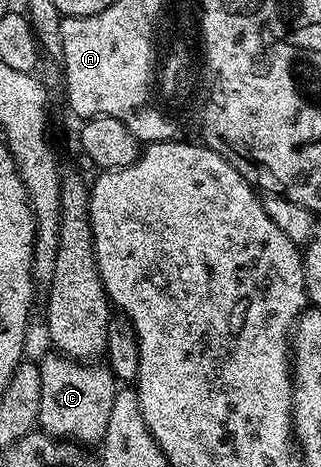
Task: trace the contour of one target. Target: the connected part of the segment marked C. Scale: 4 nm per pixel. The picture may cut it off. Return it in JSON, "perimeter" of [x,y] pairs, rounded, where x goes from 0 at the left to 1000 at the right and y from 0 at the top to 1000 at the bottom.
{"perimeter":[[[162,756],[140,771],[125,771],[121,784],[128,790],[128,880],[115,889],[115,901],[125,921],[137,923],[143,931],[181,942],[181,944],[224,944],[243,953],[280,953],[277,949],[293,949],[293,953],[312,951],[327,938],[333,927],[333,899],[346,895],[346,867],[358,859],[371,835],[371,822],[364,809],[349,803],[340,794],[336,784],[312,782],[315,786],[299,786],[305,779],[290,773],[243,773],[237,769],[209,769],[199,760],[187,756]]]}

